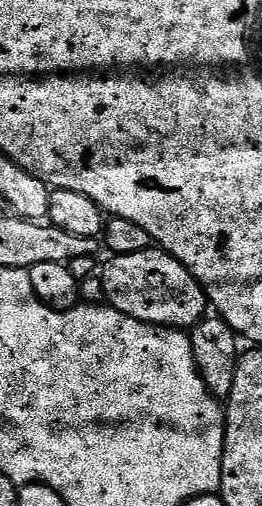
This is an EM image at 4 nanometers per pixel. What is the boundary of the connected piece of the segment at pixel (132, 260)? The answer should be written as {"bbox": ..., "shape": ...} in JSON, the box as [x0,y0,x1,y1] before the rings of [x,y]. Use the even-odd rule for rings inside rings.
{"bbox":[100,247,208,331],"shape":[[[151,247],[132,255],[111,256],[109,260],[100,288],[110,308],[149,325],[183,331],[193,329],[207,316],[208,302],[202,284],[170,253]]]}

